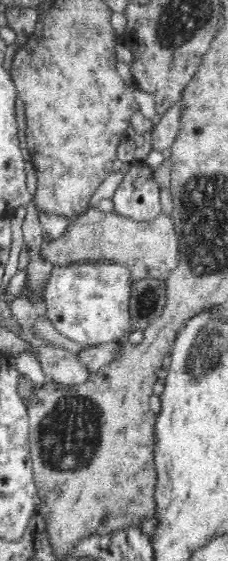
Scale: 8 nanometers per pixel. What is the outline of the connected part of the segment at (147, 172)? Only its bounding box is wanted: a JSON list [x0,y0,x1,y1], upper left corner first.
[111,162,161,222]

